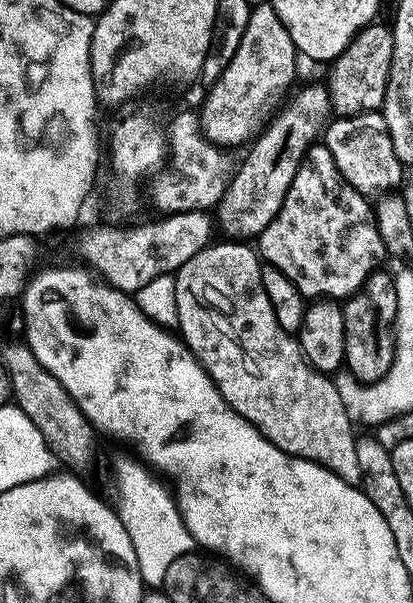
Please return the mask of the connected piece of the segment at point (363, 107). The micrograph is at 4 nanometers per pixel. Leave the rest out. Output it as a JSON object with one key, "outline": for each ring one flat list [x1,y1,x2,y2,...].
{"outline":[[378,24,365,25,329,66,330,107,335,118,356,117,361,113,372,113,382,108,392,67,394,30,389,24]]}

